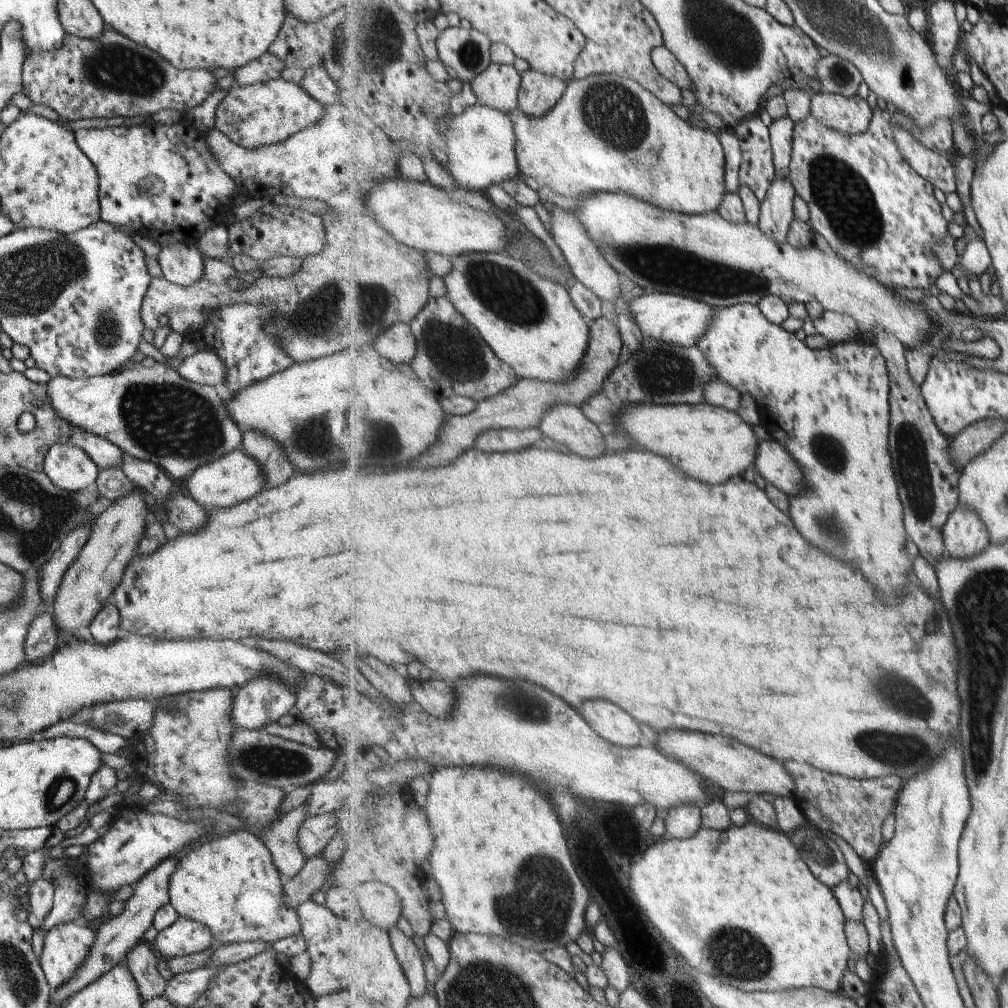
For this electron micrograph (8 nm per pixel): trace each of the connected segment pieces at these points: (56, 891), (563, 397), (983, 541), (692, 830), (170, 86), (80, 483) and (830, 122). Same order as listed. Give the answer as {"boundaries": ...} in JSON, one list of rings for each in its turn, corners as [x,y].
{"boundaries":[[[[66,857],[47,858],[43,864],[43,879],[49,880],[53,884],[53,902],[49,914],[43,918],[43,922],[37,926],[37,930],[32,932],[31,948],[35,958],[39,959],[41,948],[43,948],[43,936],[47,930],[63,924],[63,922],[78,922],[83,914],[83,904],[85,904],[85,891],[77,884],[71,870],[73,870],[72,860]]],[[[598,318],[591,327],[591,342],[587,348],[587,354],[583,356],[581,368],[575,370],[570,380],[565,382],[547,382],[535,378],[520,378],[517,384],[507,388],[506,392],[487,398],[478,405],[474,412],[465,416],[447,415],[443,422],[437,444],[433,444],[425,454],[421,454],[413,466],[417,468],[433,468],[433,466],[447,466],[455,462],[465,450],[475,448],[478,437],[487,430],[499,428],[513,428],[513,430],[524,430],[525,428],[540,428],[543,416],[557,404],[573,404],[581,407],[591,399],[591,396],[599,394],[603,389],[605,380],[619,365],[619,356],[623,350],[623,336],[616,323],[615,318]]],[[[959,506],[951,512],[944,534],[946,551],[955,558],[977,556],[992,544],[987,524],[967,506]]],[[[685,804],[671,808],[665,819],[667,840],[687,840],[693,838],[702,827],[702,808],[695,804]]],[[[109,27],[103,28],[101,36],[93,40],[76,38],[65,33],[59,50],[25,55],[21,70],[21,94],[33,102],[33,105],[42,104],[66,121],[136,115],[143,118],[159,110],[175,110],[182,113],[201,105],[207,95],[215,90],[216,83],[217,78],[207,70],[173,69],[167,60],[155,52],[135,45],[135,42],[131,42]]],[[[55,444],[45,454],[42,472],[60,490],[77,493],[94,487],[98,469],[78,447]]],[[[826,91],[812,95],[810,110],[810,114],[825,126],[848,134],[866,132],[874,117],[874,110],[860,96],[848,98]]]]}

